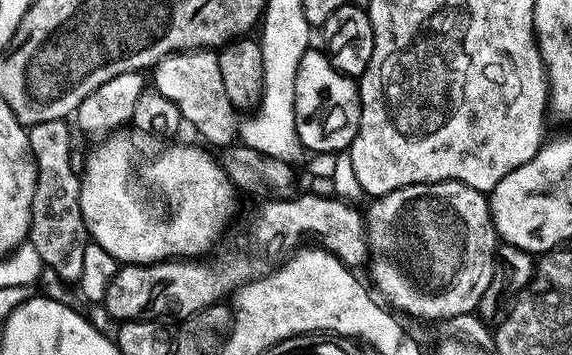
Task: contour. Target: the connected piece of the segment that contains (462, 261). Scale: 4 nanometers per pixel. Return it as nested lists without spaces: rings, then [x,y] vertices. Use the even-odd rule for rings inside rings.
[[[443,180],[433,184],[402,186],[390,194],[375,197],[369,204],[372,205],[368,212],[366,208],[366,269],[372,275],[371,287],[397,313],[405,312],[420,320],[447,322],[458,314],[479,309],[482,294],[486,294],[486,286],[490,286],[490,278],[494,274],[498,247],[490,200],[485,193],[457,180]]]

